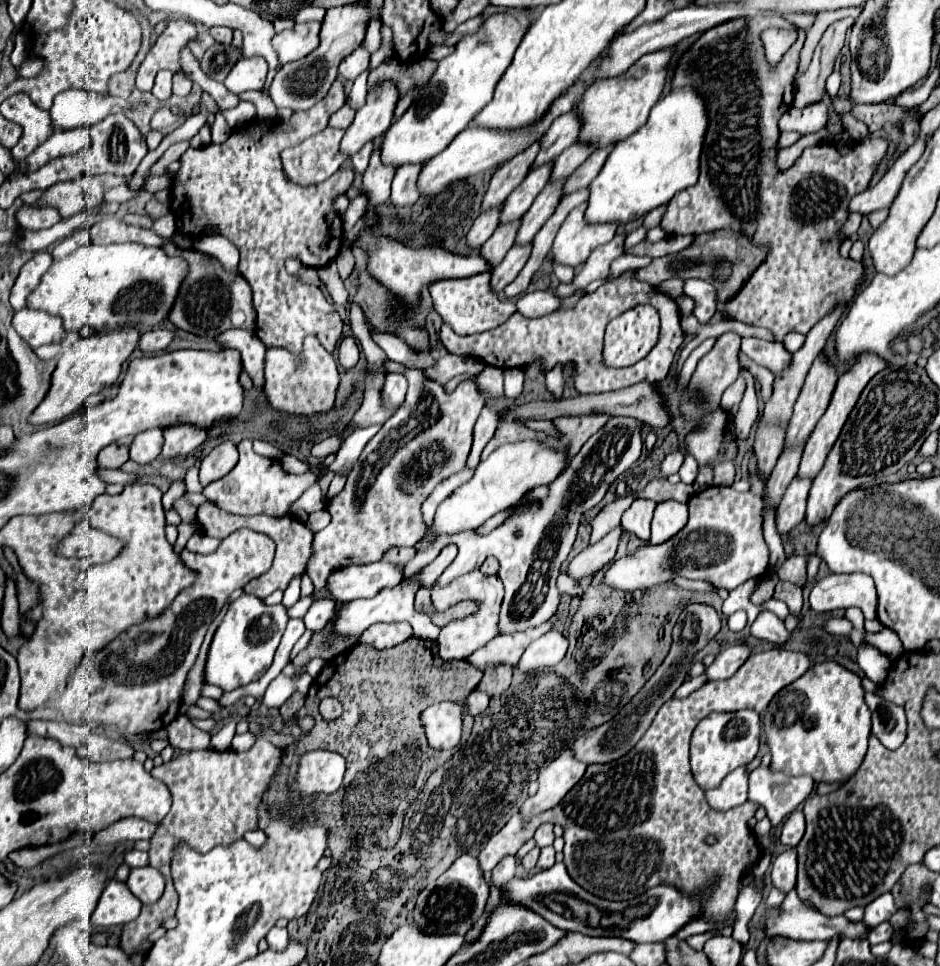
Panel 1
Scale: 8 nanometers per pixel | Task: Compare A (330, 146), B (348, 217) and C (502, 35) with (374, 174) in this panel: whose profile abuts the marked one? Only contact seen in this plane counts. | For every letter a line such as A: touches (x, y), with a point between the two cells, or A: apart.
A: apart
B: touches (367, 200)
C: touches (383, 162)

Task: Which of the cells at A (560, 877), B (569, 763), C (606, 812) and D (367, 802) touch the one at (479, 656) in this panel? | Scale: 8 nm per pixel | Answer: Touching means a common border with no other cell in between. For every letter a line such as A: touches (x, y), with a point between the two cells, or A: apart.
A: apart
B: apart
C: apart
D: touches (474, 665)

